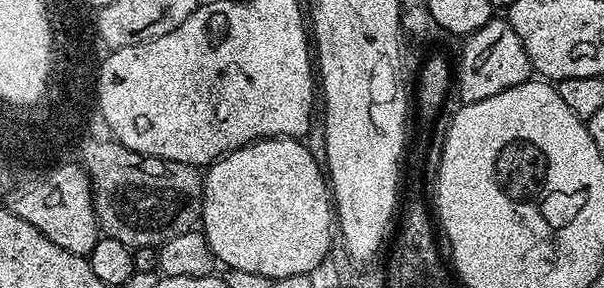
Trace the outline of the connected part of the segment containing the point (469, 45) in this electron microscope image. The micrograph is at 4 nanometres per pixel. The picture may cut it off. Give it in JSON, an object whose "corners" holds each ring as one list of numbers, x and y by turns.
{"corners":[[492,18,480,30,470,33,461,41,462,53,456,60,456,88,462,104,480,102,484,98,492,98,492,94,500,94,505,88,531,79,530,59,516,38,516,30,512,30,509,19]]}

